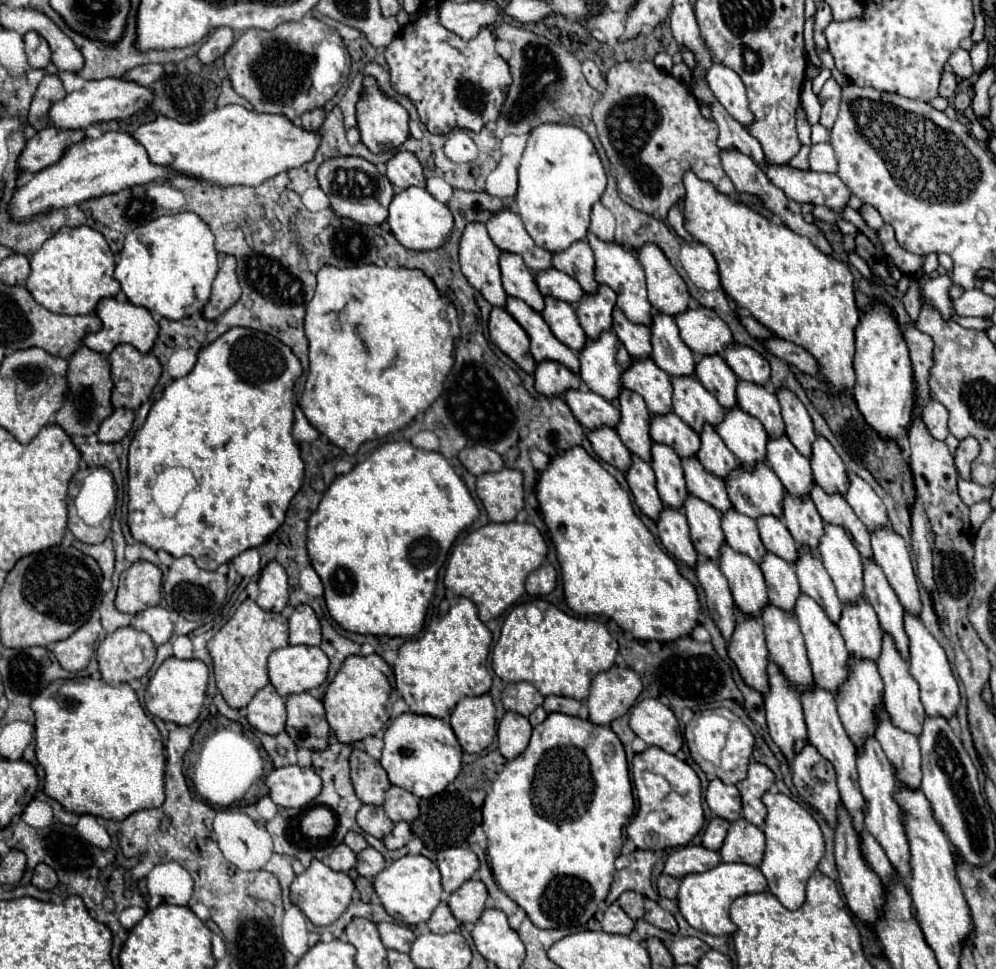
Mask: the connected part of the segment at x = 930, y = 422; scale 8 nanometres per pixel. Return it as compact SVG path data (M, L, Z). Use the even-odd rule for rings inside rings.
M926 401L922 407L922 421L934 439L944 441L948 437L948 411L942 403Z

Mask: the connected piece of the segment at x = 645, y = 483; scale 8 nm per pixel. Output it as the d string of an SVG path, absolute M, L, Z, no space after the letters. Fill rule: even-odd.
M632 455L632 465L626 469L624 477L626 477L628 487L634 493L636 505L642 509L642 513L646 513L650 519L658 521L658 515L664 505L656 491L656 477L654 477L650 463L640 459L638 455Z

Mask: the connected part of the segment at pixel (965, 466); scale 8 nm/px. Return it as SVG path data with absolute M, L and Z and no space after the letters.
M974 437L960 441L960 447L954 453L954 467L962 479L970 479L970 463L978 457L980 445Z

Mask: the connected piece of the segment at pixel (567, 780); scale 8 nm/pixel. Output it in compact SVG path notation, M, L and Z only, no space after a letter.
M550 713L544 723L534 727L532 739L530 739L530 745L526 747L526 751L520 757L508 761L504 765L502 773L494 781L492 791L488 793L488 797L484 801L482 827L484 827L486 839L488 839L488 855L492 861L494 879L500 885L500 889L526 911L526 915L530 917L530 921L536 927L540 927L540 929L560 929L560 927L572 929L578 925L586 925L586 921L596 913L598 905L606 899L606 895L610 891L610 883L612 883L612 875L614 875L614 861L622 849L622 827L628 823L632 813L634 813L634 797L632 797L632 783L630 783L630 775L628 775L628 761L626 761L624 747L622 747L620 739L616 737L616 733L610 727L594 725L592 721L584 721L580 717L572 717L572 715L564 715L564 713Z

